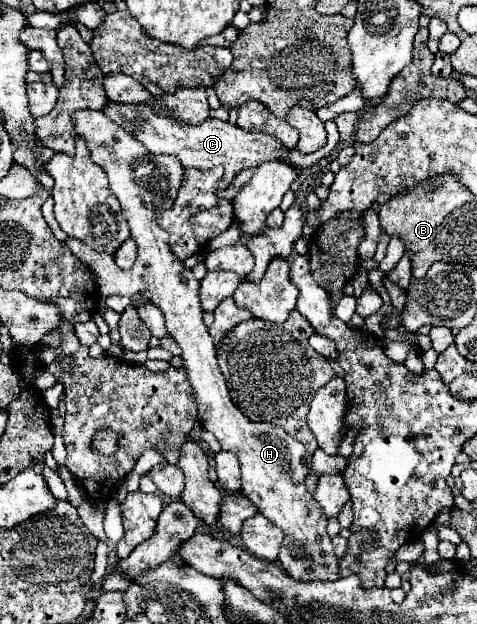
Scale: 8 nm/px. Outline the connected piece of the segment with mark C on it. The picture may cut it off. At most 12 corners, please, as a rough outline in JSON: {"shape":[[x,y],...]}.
{"shape":[[137,114],[133,138],[149,154],[171,154],[185,168],[225,168],[233,176],[279,160],[281,142],[215,118],[203,124]]}

